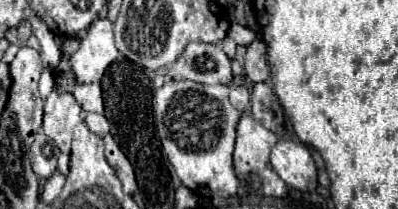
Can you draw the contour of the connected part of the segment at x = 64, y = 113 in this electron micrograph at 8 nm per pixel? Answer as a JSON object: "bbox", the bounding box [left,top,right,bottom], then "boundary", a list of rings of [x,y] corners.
{"bbox":[43,90,81,152],"boundary":[[[55,90],[49,94],[45,100],[43,132],[57,144],[61,152],[71,152],[71,134],[81,120],[81,106],[75,102],[73,94],[59,96]]]}

